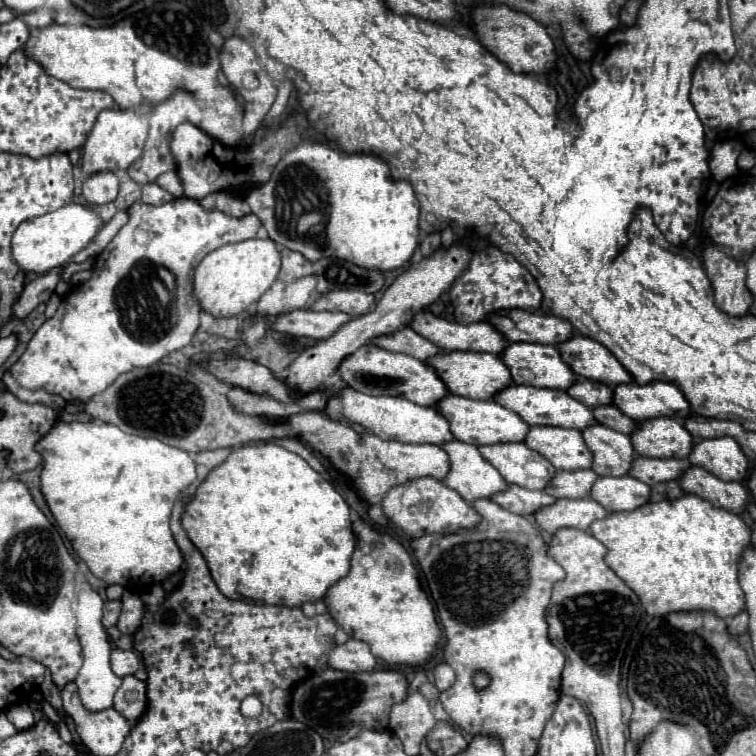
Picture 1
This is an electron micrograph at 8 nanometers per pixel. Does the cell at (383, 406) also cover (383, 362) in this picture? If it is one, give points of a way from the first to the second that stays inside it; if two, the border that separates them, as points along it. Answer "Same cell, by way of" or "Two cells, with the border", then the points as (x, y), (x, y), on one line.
Two cells, with the border (347, 386), (366, 395), (405, 397), (416, 405), (437, 406)

